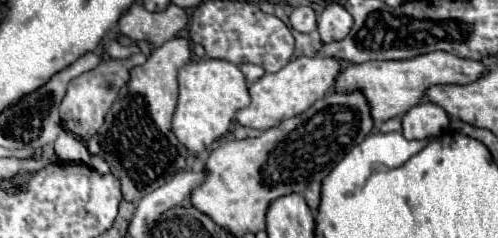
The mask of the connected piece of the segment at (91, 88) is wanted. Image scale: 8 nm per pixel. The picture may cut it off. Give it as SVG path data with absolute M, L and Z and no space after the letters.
M135 54L127 60L109 60L109 62L101 62L97 68L73 78L69 82L67 94L59 106L61 112L61 120L63 126L71 132L75 132L79 138L89 140L89 136L93 136L93 132L97 132L97 128L103 124L105 112L111 108L113 100L117 100L117 92L121 88L121 84L125 84L129 80L129 70L137 64L145 62L145 54Z

